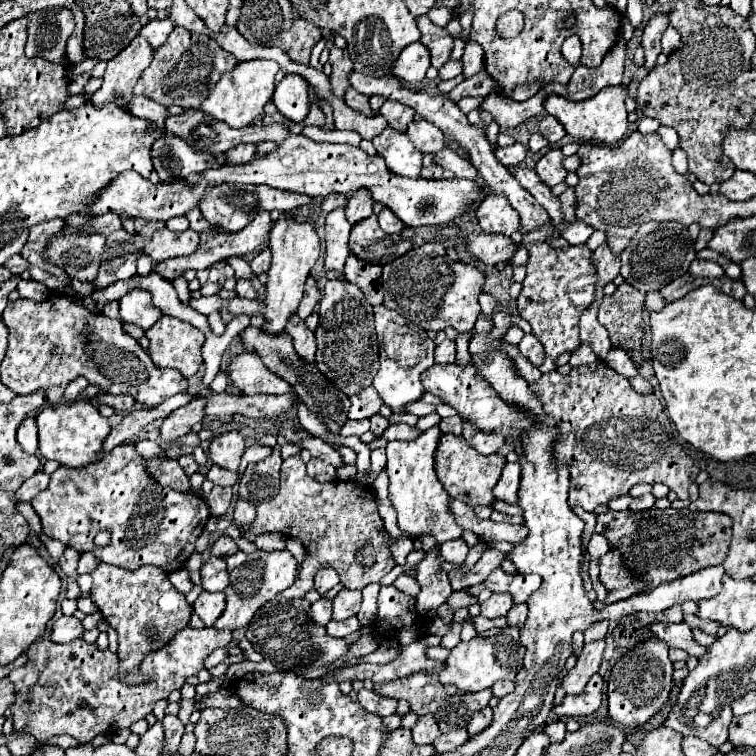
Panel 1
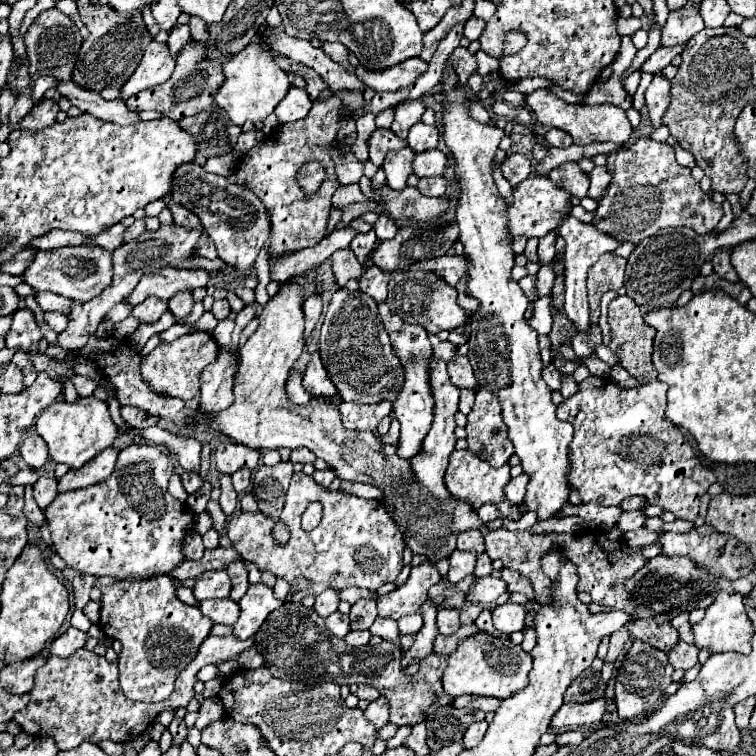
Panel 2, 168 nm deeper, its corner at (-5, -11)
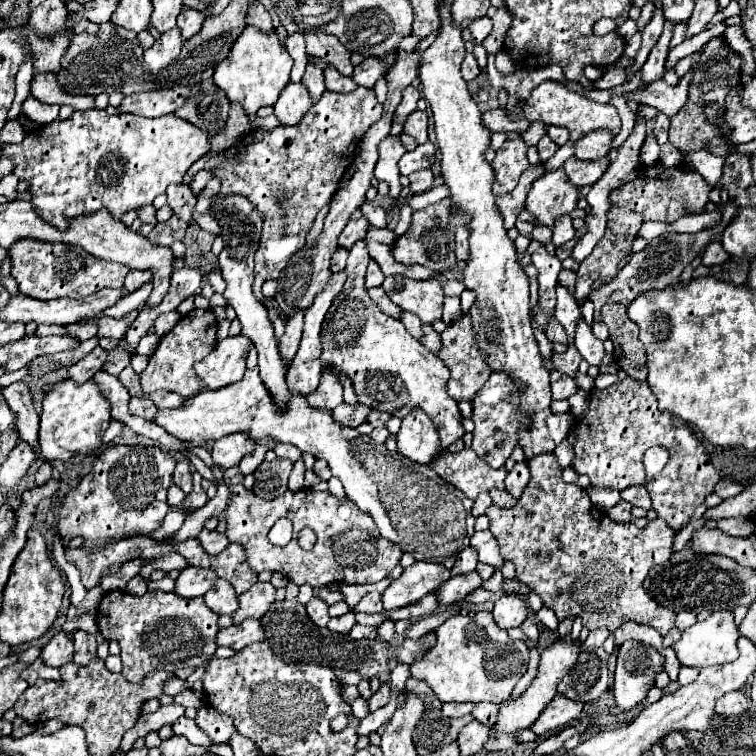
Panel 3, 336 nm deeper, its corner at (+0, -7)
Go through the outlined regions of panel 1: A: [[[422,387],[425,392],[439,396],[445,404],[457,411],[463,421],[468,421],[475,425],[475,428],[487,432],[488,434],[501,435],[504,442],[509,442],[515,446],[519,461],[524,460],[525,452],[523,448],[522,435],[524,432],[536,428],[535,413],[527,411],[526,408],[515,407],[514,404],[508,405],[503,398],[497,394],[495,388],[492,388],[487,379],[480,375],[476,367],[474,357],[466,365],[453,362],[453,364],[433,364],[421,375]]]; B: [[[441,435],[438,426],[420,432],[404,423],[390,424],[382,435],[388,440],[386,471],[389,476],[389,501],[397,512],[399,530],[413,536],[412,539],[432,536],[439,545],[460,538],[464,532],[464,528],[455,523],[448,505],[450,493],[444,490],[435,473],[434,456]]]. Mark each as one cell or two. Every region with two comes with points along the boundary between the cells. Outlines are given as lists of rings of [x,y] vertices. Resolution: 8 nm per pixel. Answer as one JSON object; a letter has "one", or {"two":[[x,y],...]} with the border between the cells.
{"A":"one","B":{"two":[[422,433],[411,440],[388,441]]}}

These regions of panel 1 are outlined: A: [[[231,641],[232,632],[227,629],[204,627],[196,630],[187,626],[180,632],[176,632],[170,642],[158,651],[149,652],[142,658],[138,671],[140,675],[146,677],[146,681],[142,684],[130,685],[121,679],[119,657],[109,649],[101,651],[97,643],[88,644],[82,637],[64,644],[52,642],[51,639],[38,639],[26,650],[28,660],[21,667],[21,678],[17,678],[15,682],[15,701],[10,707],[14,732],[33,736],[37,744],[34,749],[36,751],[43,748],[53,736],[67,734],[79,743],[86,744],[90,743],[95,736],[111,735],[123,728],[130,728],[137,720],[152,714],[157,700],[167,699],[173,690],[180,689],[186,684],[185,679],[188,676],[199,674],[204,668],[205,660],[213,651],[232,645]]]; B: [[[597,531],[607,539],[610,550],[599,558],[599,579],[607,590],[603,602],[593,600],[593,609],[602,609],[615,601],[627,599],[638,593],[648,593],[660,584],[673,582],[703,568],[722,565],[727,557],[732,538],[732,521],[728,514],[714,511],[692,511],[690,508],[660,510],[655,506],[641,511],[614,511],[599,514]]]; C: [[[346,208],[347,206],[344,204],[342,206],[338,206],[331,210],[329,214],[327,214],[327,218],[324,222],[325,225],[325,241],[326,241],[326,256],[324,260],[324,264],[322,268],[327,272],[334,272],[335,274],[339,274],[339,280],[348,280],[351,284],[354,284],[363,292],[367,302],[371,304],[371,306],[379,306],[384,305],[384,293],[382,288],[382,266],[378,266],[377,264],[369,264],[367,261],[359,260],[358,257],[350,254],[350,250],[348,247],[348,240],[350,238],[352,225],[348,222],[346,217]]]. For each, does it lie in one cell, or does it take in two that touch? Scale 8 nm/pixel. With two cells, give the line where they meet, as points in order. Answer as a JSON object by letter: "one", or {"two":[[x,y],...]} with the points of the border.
{"A":"one","B":{"two":[[610,550],[614,549],[621,554],[622,564],[641,587],[640,592]]},"C":{"two":[[350,254],[343,265],[343,274],[347,279]]}}

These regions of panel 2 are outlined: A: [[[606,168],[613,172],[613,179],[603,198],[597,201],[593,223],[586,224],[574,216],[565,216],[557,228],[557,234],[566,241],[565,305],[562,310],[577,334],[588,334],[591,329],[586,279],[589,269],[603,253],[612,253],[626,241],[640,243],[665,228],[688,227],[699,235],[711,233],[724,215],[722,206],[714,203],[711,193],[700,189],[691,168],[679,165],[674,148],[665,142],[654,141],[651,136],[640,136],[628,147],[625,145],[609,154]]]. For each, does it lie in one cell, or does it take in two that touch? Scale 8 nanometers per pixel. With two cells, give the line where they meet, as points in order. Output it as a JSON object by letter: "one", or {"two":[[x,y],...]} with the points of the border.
{"A":{"two":[[590,224],[607,234],[623,241]]}}

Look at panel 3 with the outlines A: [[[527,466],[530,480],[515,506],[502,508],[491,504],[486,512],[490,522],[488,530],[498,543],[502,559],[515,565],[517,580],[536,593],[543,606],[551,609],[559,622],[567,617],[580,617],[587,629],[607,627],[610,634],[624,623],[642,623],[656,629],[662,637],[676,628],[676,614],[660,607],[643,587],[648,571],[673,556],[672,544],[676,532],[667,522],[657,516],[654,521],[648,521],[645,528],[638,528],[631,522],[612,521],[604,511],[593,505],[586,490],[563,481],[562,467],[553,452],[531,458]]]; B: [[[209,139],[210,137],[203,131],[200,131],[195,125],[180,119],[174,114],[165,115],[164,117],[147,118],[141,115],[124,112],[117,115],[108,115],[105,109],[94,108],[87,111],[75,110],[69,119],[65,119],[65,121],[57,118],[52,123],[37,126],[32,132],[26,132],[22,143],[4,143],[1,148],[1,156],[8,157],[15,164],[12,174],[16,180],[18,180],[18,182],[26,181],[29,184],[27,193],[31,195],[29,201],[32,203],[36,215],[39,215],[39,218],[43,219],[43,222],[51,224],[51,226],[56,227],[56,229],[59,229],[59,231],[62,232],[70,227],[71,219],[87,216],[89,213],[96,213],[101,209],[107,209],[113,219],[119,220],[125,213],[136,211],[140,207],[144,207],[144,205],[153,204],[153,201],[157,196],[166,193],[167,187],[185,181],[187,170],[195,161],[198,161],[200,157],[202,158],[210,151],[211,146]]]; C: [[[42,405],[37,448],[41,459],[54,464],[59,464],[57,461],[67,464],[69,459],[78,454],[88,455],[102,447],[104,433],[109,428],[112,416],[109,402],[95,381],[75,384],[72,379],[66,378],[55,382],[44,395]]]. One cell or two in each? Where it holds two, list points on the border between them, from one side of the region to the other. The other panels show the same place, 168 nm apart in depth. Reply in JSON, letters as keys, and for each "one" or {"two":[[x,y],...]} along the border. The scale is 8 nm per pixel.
{"A":"one","B":"one","C":"one"}

